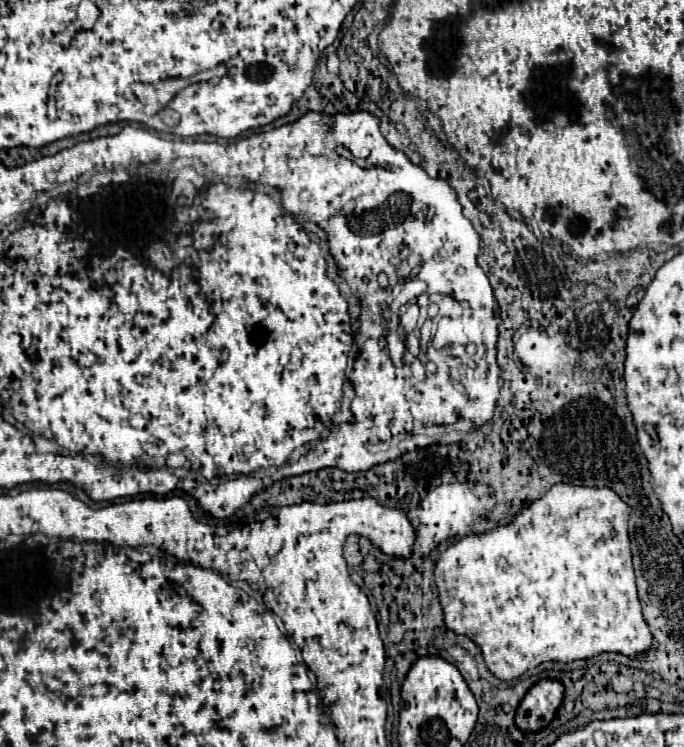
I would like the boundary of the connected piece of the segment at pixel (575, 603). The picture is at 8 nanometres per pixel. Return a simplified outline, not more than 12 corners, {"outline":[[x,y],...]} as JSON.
{"outline":[[553,485],[439,555],[501,681],[653,645],[613,489]]}

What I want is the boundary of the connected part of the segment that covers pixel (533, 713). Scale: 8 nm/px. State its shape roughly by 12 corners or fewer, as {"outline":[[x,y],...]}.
{"outline":[[539,681],[519,703],[515,725],[541,731],[555,717],[563,685]]}

